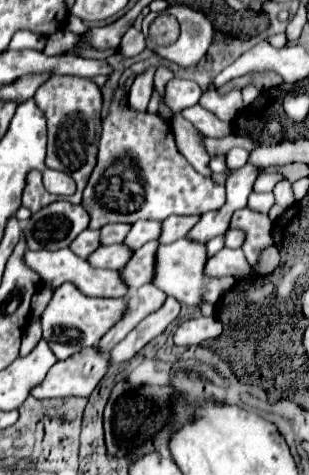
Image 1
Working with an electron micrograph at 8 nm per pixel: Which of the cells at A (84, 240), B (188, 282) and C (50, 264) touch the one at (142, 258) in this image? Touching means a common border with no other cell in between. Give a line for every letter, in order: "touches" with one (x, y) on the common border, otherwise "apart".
A: apart
B: touches (154, 263)
C: touches (125, 281)

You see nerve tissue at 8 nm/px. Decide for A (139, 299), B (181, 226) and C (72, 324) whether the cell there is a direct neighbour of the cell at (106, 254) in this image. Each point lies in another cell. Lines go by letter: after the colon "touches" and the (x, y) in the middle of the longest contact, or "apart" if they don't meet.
A: apart
B: apart
C: apart

